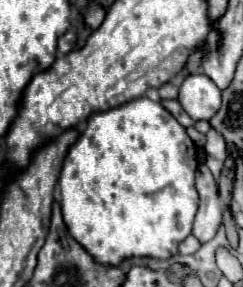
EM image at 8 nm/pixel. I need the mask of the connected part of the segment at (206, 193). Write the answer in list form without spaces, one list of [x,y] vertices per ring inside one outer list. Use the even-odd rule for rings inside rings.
[[[204,164],[198,168],[196,188],[200,194],[200,208],[198,208],[198,214],[194,220],[192,234],[198,238],[198,242],[208,242],[214,238],[214,234],[222,222],[222,214],[220,214],[220,206],[218,206],[218,190],[214,186],[214,178]]]

